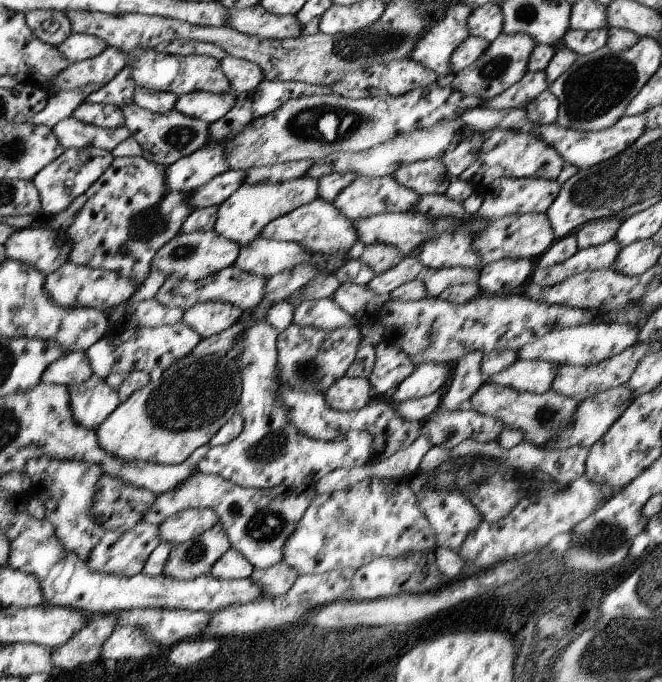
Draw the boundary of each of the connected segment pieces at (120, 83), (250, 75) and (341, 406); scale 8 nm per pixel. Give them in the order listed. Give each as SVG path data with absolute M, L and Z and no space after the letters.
M125 66L102 88L87 95L83 102L112 104L117 108L123 108L125 104L132 103L133 90L135 90L135 82L131 78L131 70Z
M226 54L219 62L222 73L229 81L230 88L235 94L247 93L263 80L261 68L248 60Z
M339 378L322 394L325 404L333 411L351 412L365 406L373 397L368 378Z

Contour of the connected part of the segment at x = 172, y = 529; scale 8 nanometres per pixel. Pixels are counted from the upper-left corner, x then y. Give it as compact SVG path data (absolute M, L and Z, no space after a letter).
M189 508L165 518L158 525L157 536L160 542L168 542L170 545L184 543L205 532L215 522L218 520L213 510Z

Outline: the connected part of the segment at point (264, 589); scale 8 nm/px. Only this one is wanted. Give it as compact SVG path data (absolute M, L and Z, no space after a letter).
M283 560L263 570L253 569L251 576L248 576L251 582L261 586L261 594L271 599L283 596L297 577L297 571Z

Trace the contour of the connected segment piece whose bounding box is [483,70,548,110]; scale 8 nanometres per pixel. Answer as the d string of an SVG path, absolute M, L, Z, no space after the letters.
M529 70L512 84L507 90L493 98L486 98L485 109L507 110L507 108L522 108L529 98L535 98L542 90L548 88L544 71L531 72Z

